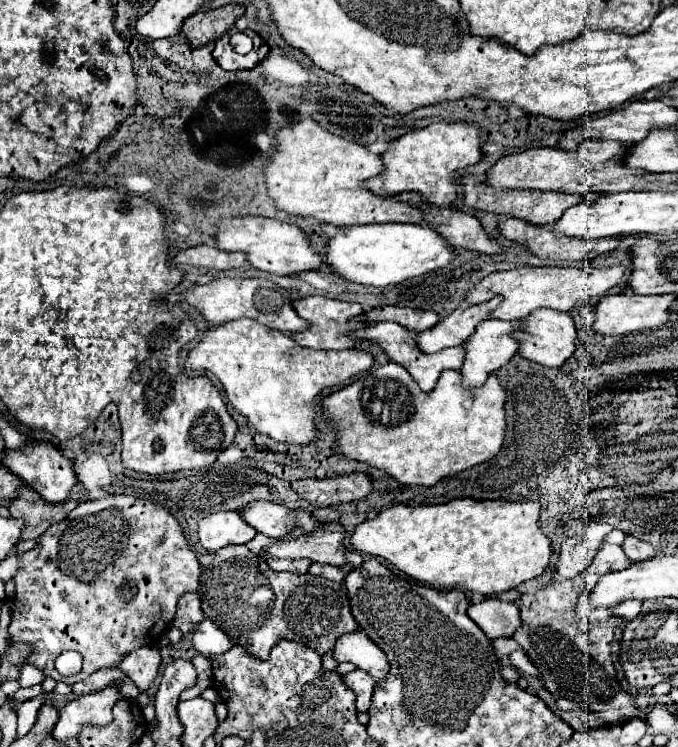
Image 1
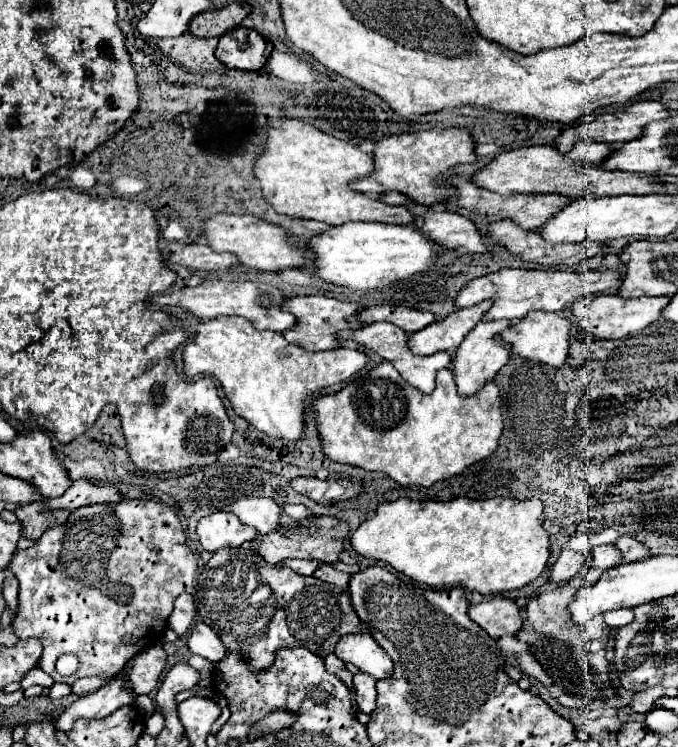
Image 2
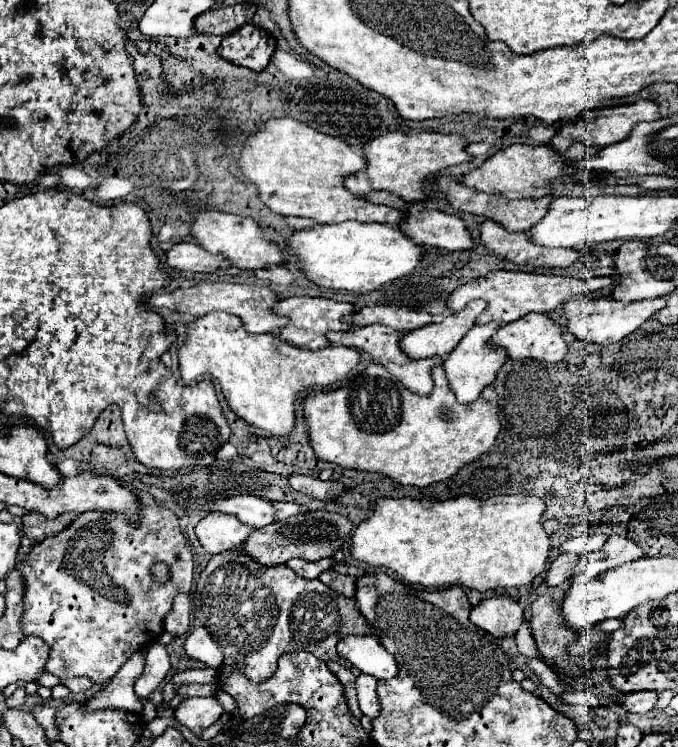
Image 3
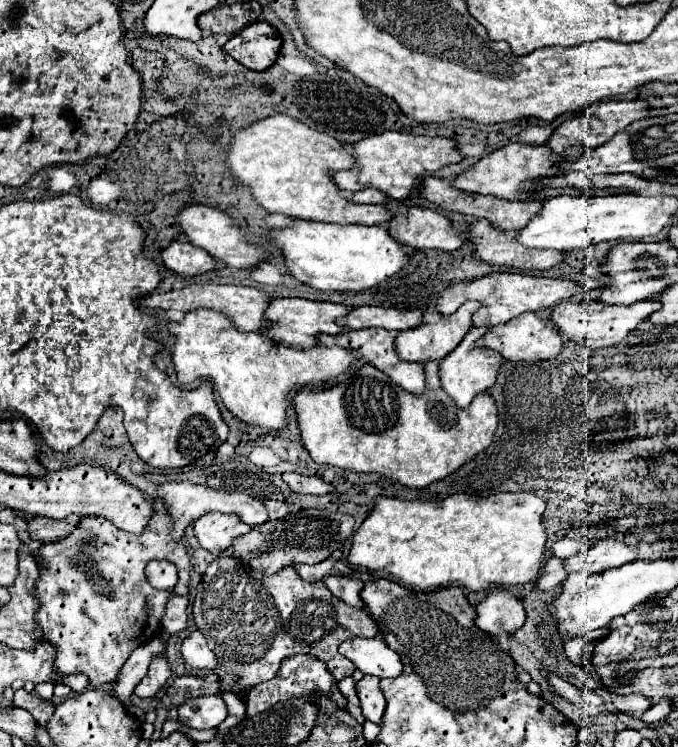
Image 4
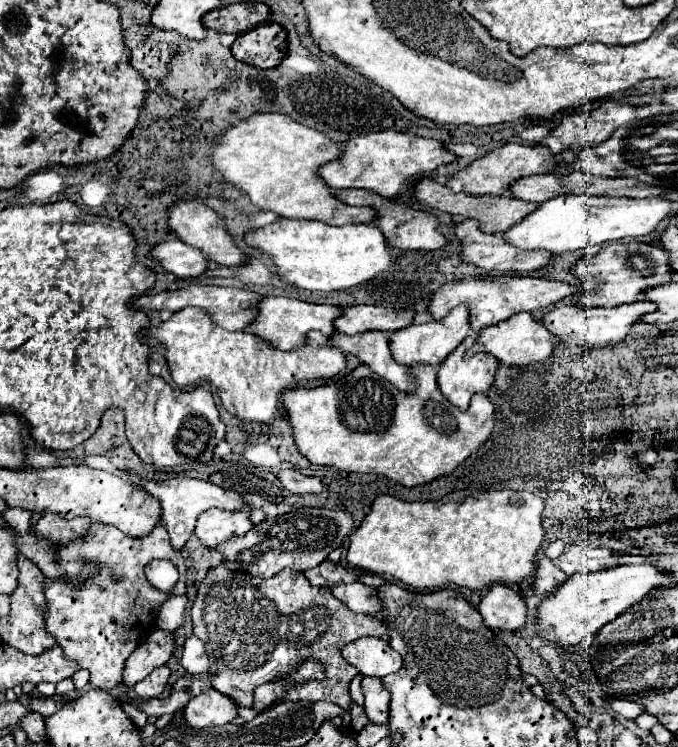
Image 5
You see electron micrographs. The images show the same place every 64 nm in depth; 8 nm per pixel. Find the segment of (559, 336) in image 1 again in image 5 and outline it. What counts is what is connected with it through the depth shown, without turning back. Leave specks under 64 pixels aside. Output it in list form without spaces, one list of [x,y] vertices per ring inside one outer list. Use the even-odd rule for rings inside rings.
[[[520,312],[492,328],[480,330],[478,338],[470,350],[492,354],[498,362],[502,362],[506,366],[528,366],[532,362],[546,360],[552,354],[554,344],[556,344],[556,336],[548,328],[544,328],[542,322],[534,320],[532,314],[528,314],[528,312]]]

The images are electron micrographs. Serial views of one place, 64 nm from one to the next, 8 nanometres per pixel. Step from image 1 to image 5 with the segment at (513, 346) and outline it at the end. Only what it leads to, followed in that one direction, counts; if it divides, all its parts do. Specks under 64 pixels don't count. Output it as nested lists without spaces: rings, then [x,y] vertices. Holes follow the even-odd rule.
[[[468,336],[440,366],[438,388],[448,402],[466,410],[470,398],[478,392],[486,392],[498,368],[498,360],[490,354],[474,354],[466,360],[466,352],[472,348],[476,336]]]

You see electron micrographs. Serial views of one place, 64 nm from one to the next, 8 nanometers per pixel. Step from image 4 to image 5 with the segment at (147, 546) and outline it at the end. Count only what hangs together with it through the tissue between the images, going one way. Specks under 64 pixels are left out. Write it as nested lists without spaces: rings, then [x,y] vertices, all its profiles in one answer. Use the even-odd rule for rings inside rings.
[[[96,522],[84,538],[60,546],[58,560],[68,576],[80,572],[84,564],[84,560],[80,558],[98,560],[100,574],[90,578],[82,588],[72,588],[72,584],[64,580],[56,580],[46,586],[46,630],[56,636],[58,644],[64,648],[66,658],[76,660],[80,668],[86,668],[90,672],[90,686],[112,690],[122,680],[124,662],[128,660],[128,656],[152,632],[160,604],[166,602],[168,596],[186,594],[186,560],[182,552],[176,552],[170,546],[164,524],[158,524],[152,534],[144,538],[130,538],[118,528]],[[154,558],[170,560],[180,572],[180,578],[170,592],[154,588],[144,576],[144,566]],[[112,574],[116,574],[118,578],[112,580]]]

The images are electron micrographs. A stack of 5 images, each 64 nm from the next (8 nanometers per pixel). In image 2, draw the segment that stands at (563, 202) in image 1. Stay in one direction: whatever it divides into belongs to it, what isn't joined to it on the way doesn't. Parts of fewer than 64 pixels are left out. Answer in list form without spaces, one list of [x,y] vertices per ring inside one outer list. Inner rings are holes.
[[[450,176],[446,178],[448,184],[452,184],[454,188],[458,188],[458,206],[484,214],[484,216],[500,216],[502,220],[512,220],[516,226],[524,228],[524,230],[538,230],[540,224],[544,224],[550,216],[554,216],[564,204],[568,204],[570,200],[560,196],[560,194],[516,194],[516,196],[500,196],[496,192],[488,192],[484,188],[478,188],[476,184],[472,184],[472,180],[464,180],[458,176]]]

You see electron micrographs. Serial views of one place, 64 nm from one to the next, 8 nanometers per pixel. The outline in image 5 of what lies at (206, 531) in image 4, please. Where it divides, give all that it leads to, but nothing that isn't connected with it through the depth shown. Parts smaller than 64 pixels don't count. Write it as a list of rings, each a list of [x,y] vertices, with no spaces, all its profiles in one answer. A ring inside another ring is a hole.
[[[248,508],[236,512],[226,510],[206,510],[198,516],[196,536],[206,548],[214,548],[232,536],[244,536],[254,524],[248,520]]]

